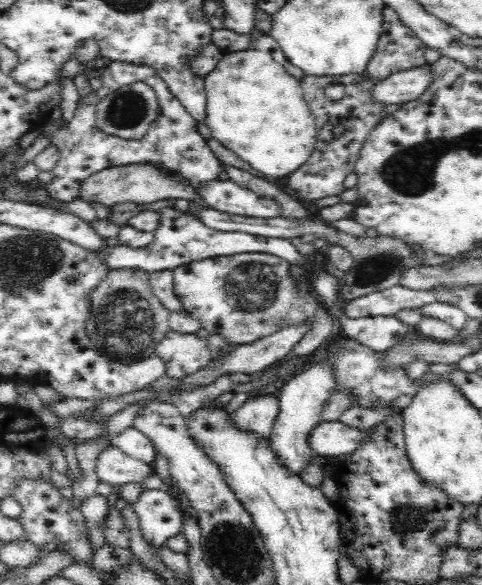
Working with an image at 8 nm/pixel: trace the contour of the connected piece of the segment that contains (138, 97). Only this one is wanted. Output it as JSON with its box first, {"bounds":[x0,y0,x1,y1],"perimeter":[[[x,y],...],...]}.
{"bounds":[96,81,160,141],"perimeter":[[[137,81],[121,89],[111,91],[96,107],[96,125],[104,133],[116,135],[125,141],[139,140],[159,118],[160,105],[155,91],[145,83]]]}

